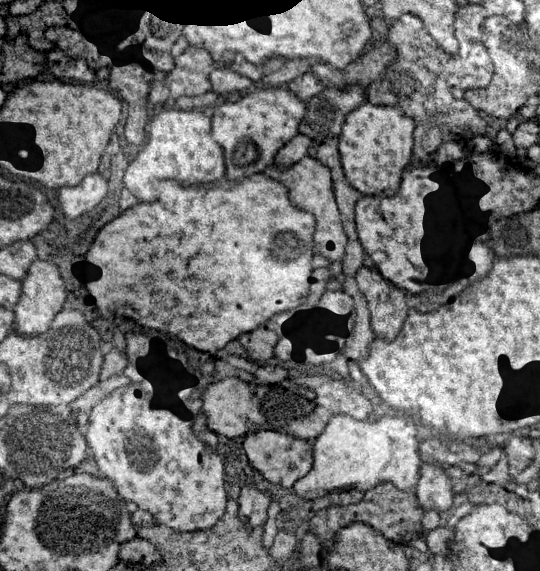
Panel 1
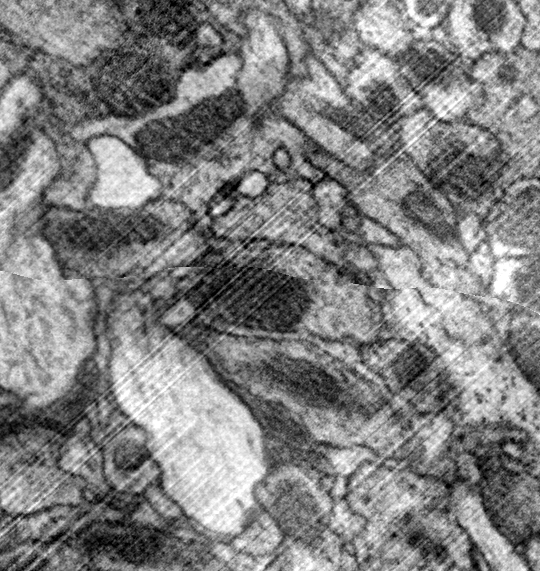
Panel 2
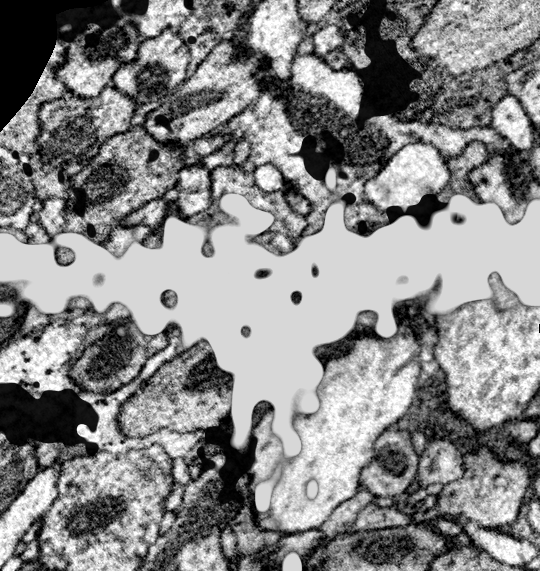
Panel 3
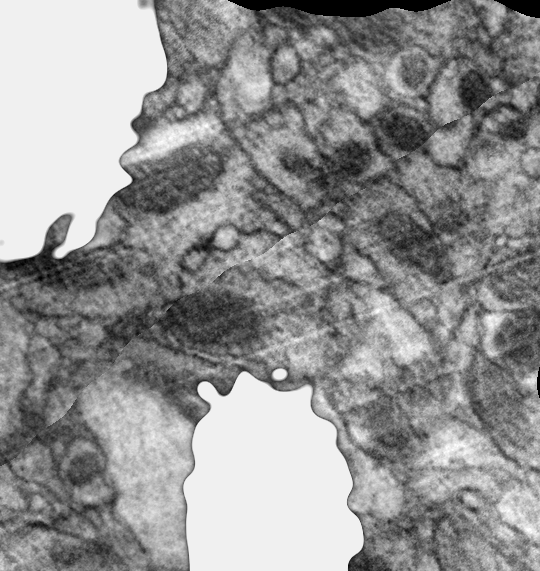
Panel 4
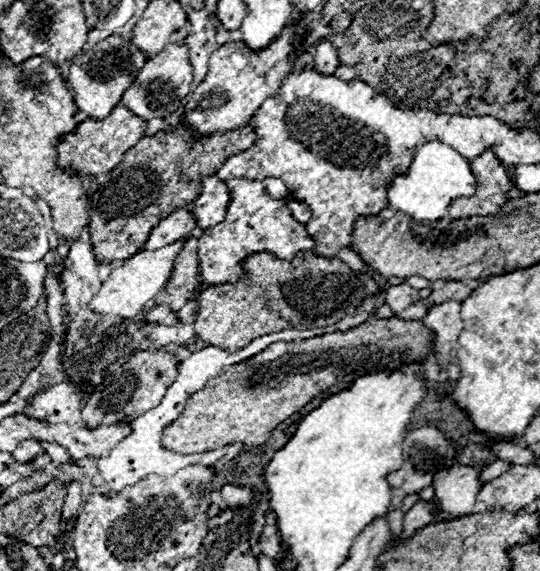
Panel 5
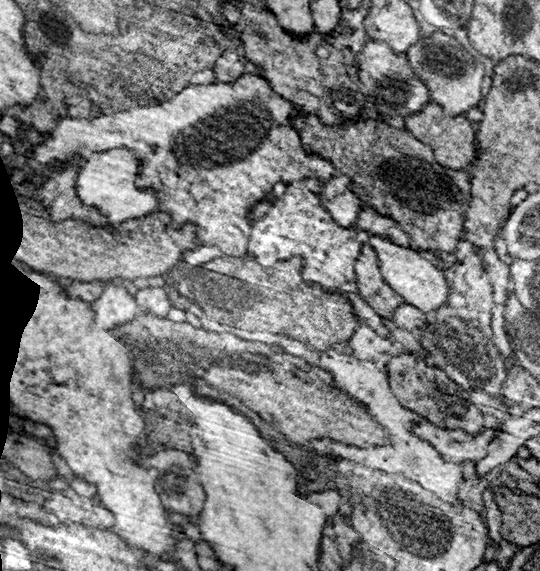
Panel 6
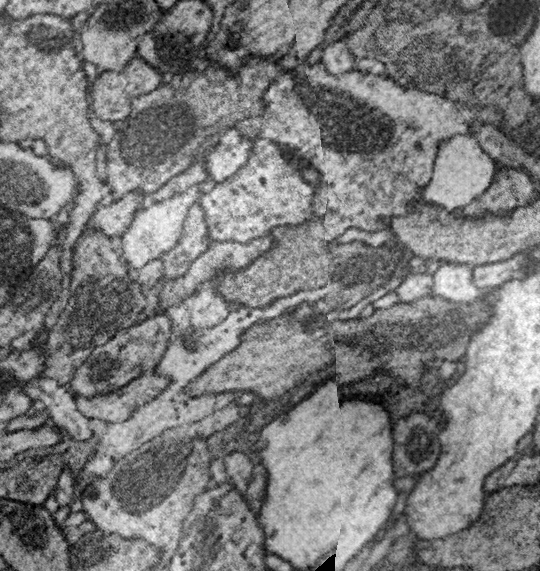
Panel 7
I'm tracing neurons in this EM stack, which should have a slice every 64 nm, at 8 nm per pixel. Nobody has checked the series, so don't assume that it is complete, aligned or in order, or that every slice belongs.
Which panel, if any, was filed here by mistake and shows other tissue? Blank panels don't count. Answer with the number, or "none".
1

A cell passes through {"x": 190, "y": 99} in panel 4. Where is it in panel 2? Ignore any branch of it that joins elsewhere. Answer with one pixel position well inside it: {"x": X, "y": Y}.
{"x": 207, "y": 34}

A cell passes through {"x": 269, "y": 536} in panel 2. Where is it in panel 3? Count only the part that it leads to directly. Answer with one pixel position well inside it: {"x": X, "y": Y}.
{"x": 250, "y": 539}

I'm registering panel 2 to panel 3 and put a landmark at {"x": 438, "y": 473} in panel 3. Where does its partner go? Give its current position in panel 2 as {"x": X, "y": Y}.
{"x": 82, "y": 466}

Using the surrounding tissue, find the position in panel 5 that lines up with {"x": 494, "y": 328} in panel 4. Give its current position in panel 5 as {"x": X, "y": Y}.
{"x": 27, "y": 278}

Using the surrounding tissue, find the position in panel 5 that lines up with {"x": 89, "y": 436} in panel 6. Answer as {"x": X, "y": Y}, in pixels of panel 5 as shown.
{"x": 502, "y": 415}

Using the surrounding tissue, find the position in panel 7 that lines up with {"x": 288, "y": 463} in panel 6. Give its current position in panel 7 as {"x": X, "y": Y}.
{"x": 273, "y": 420}

